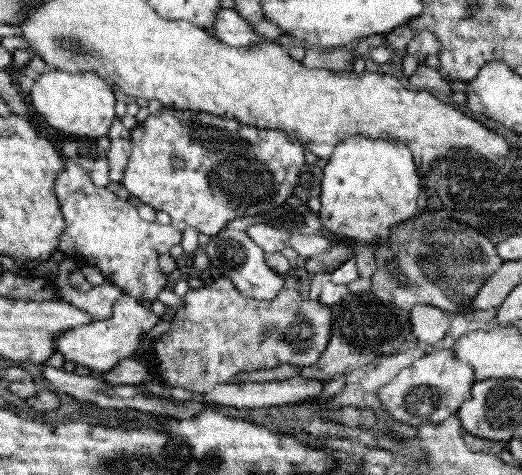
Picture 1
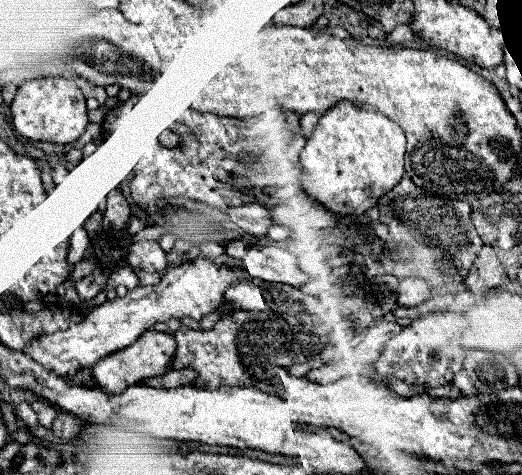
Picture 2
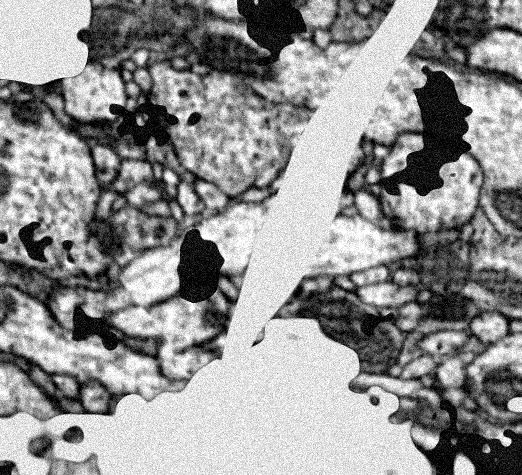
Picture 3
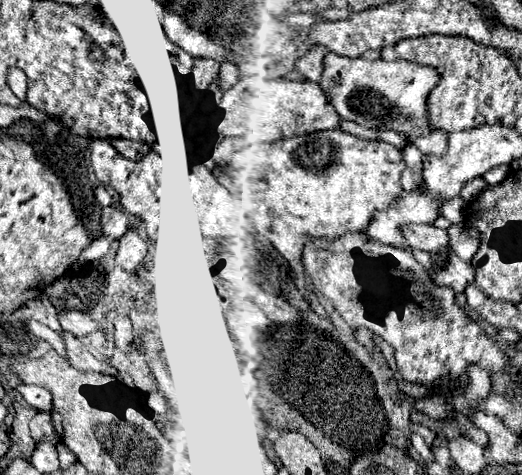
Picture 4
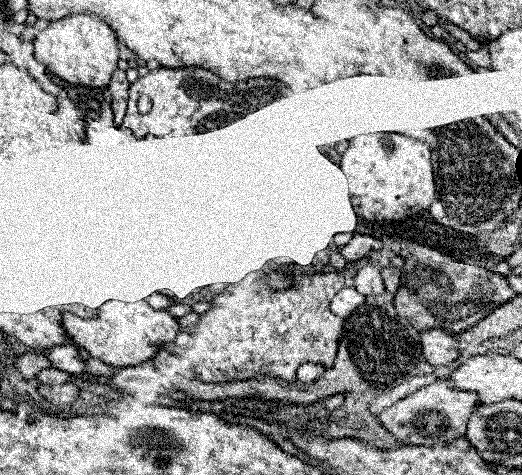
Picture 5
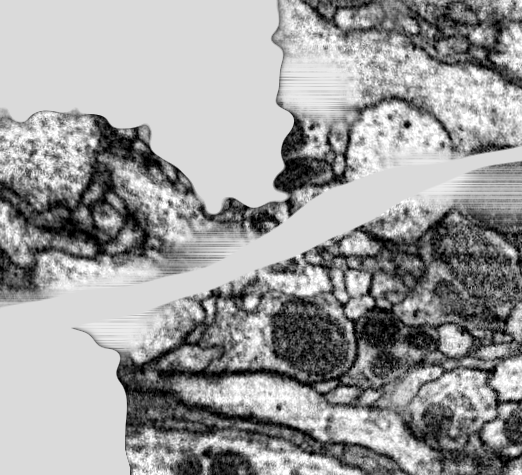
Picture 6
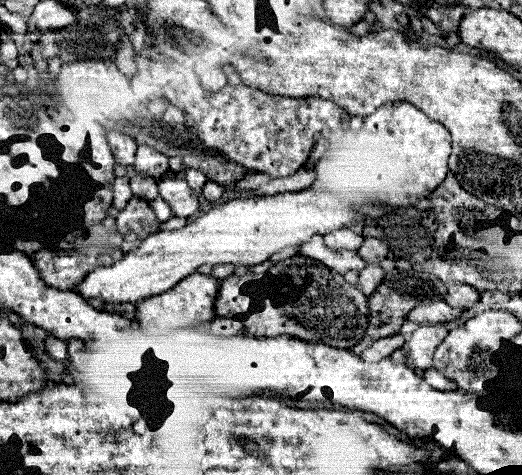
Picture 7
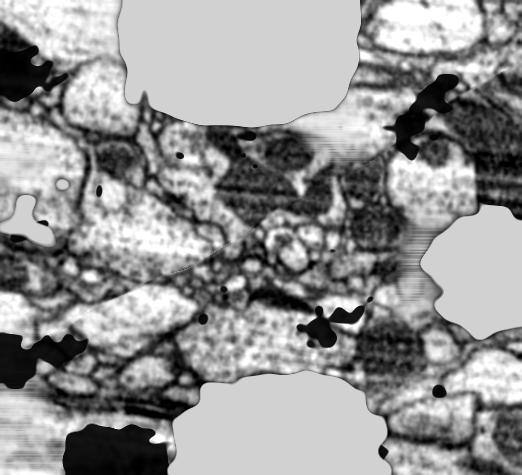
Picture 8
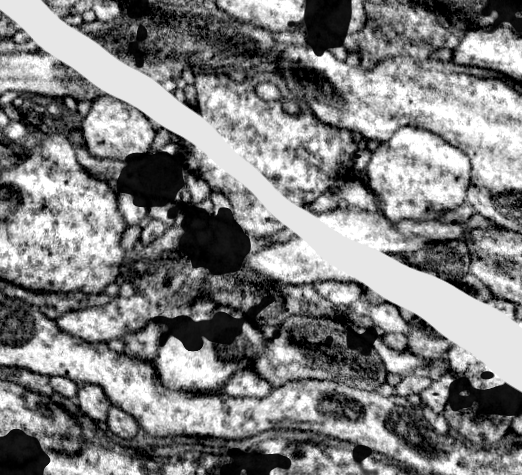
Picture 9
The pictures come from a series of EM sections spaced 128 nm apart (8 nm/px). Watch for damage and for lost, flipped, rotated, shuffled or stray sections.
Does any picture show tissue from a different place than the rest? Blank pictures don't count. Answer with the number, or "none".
4

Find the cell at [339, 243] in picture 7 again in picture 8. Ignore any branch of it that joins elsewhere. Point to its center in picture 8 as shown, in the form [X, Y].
[387, 295]

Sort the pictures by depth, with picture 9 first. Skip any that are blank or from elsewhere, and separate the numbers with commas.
9, 3, 7, 2, 6, 1, 5, 8

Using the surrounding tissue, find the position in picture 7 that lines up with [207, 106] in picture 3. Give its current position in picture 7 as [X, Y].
[233, 100]

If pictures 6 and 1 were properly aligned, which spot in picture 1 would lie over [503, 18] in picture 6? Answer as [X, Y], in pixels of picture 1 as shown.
[471, 52]

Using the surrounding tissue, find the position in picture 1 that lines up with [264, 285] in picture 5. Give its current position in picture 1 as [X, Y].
[221, 295]

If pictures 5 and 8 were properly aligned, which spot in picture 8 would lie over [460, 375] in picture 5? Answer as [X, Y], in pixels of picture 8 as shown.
[475, 376]

